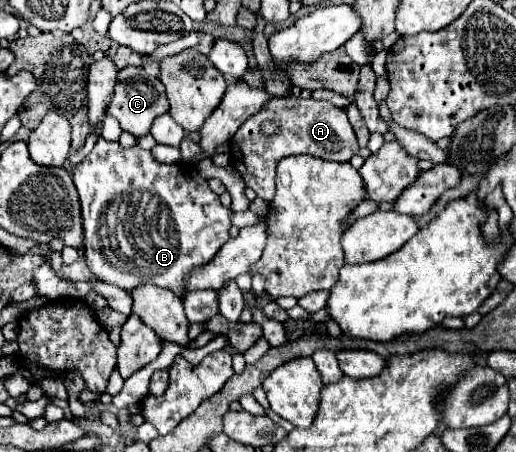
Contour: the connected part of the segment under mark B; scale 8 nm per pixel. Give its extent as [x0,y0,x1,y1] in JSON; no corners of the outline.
[73,137,231,297]

